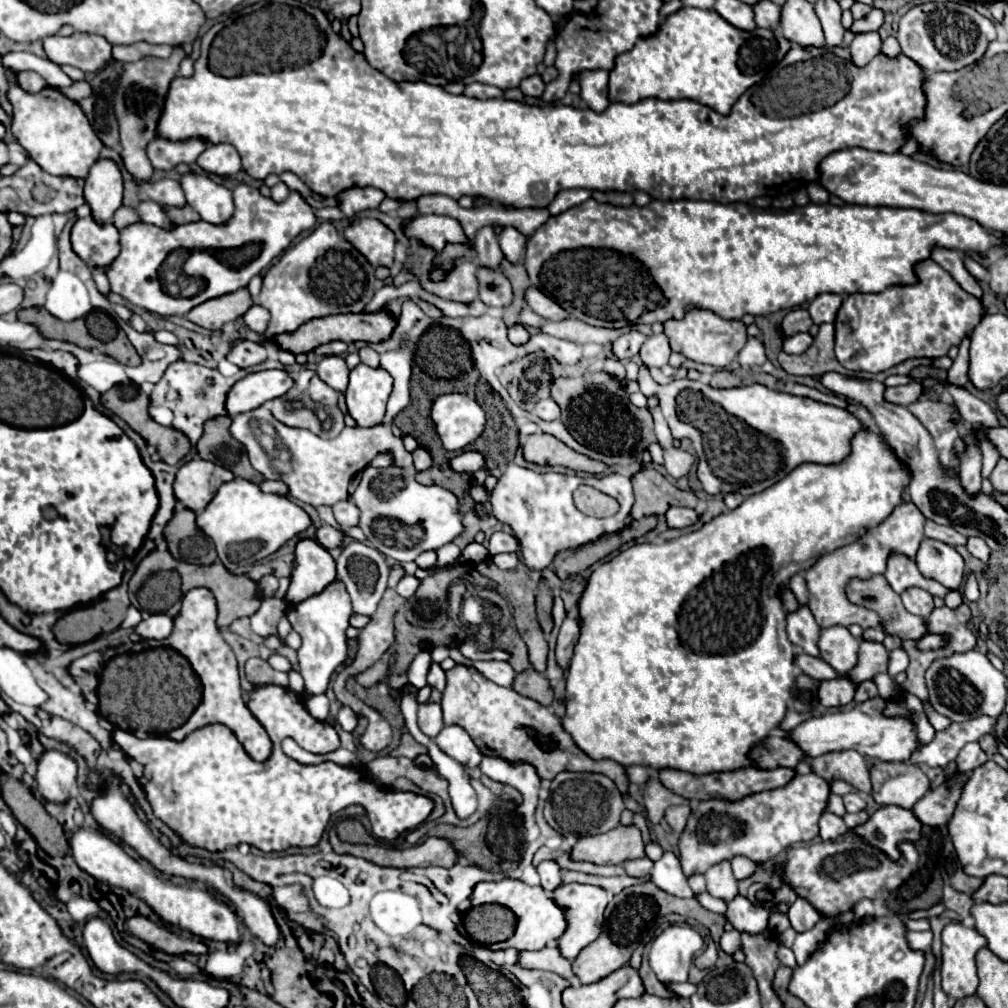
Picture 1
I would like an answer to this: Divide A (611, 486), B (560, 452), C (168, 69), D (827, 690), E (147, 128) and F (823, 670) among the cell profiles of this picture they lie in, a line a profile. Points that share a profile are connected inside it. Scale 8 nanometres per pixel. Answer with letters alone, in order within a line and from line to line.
A
B
C E
D
F

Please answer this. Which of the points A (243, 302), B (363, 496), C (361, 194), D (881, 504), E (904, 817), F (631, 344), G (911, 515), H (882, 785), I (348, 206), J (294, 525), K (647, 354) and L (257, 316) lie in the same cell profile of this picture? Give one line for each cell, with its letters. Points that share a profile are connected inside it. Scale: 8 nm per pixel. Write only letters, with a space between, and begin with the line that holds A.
A
B
C I
D
E
F
G
H
J
K
L

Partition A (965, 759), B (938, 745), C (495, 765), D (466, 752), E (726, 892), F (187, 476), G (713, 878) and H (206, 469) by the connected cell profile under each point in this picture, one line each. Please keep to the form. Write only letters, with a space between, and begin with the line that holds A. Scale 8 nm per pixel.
A
B
C
D
E G
F H

